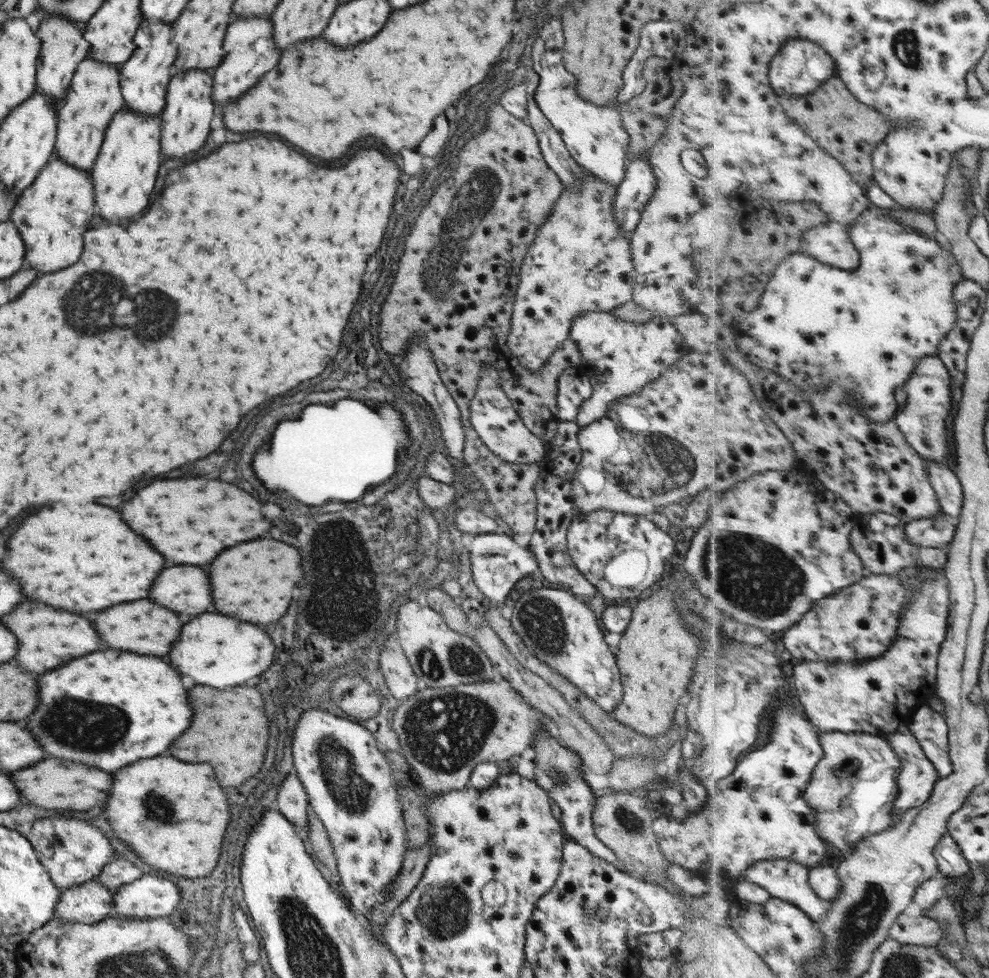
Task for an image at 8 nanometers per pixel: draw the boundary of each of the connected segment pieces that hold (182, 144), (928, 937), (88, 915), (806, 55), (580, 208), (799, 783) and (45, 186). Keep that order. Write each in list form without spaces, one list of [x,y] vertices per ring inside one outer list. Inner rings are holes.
[[[211,70],[188,71],[174,74],[168,85],[166,104],[161,112],[162,157],[168,160],[184,158],[196,150],[200,150],[206,144],[206,138],[210,135],[210,120],[214,116],[214,102],[212,100],[212,87],[214,80]]]
[[[902,913],[891,930],[891,938],[902,941],[906,944],[914,945],[937,945],[940,938],[944,938],[944,928],[942,923],[938,923],[934,919],[931,919],[928,915],[922,914],[920,916],[907,916],[906,913]]]
[[[96,879],[74,885],[61,891],[55,916],[62,921],[97,923],[115,914],[114,896],[114,889]]]
[[[790,40],[782,52],[774,58],[770,70],[770,82],[779,96],[806,96],[818,91],[838,76],[837,61],[820,44],[812,40]]]
[[[583,168],[584,171],[586,171],[586,178],[580,178],[582,179],[582,188],[565,188],[562,190],[562,194],[560,194],[560,198],[557,200],[556,206],[554,206],[554,210],[550,212],[548,215],[548,218],[546,218],[546,222],[538,228],[538,234],[536,234],[536,238],[534,238],[532,245],[528,248],[528,252],[526,252],[526,256],[524,256],[524,260],[522,260],[522,264],[520,264],[520,280],[518,280],[518,289],[516,292],[516,296],[514,298],[514,304],[513,304],[513,312],[512,312],[512,318],[510,320],[510,330],[508,334],[508,338],[506,340],[506,344],[508,347],[510,347],[510,354],[514,355],[514,358],[518,359],[520,361],[520,365],[526,367],[526,369],[530,369],[532,373],[536,373],[536,371],[540,371],[542,369],[542,366],[546,365],[546,361],[550,359],[550,356],[552,356],[552,353],[554,353],[554,350],[556,348],[560,347],[561,343],[563,343],[566,339],[570,336],[570,326],[574,324],[574,317],[578,315],[578,313],[582,311],[611,311],[613,308],[618,307],[618,305],[622,305],[622,303],[628,303],[630,300],[633,300],[634,292],[633,292],[633,286],[634,286],[634,260],[632,260],[632,248],[630,248],[630,238],[629,234],[626,232],[622,232],[622,228],[618,226],[618,222],[616,222],[616,218],[614,218],[614,197],[616,197],[616,189],[617,186],[612,186],[612,184],[607,184],[606,180],[602,180],[602,178],[598,178],[598,176],[594,176],[594,174],[591,174],[586,168]]]
[[[784,702],[784,708],[774,714],[768,746],[752,751],[732,775],[708,783],[704,809],[690,813],[682,822],[656,814],[653,829],[664,857],[692,872],[702,864],[722,860],[722,866],[738,879],[762,860],[792,860],[810,869],[829,864],[831,846],[818,833],[816,809],[806,799],[814,772],[825,759],[821,736],[822,728],[810,720],[806,708],[799,711]]]
[[[54,155],[24,192],[17,198],[9,220],[24,240],[26,267],[36,272],[58,272],[78,262],[83,251],[83,236],[98,214],[94,202],[91,172],[66,164]]]

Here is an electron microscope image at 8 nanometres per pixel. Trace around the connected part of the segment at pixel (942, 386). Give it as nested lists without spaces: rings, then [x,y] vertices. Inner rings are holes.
[[[938,354],[922,359],[918,364],[909,383],[906,384],[908,391],[908,404],[898,410],[896,420],[907,439],[917,448],[925,459],[938,462],[938,464],[950,464],[948,456],[952,458],[952,438],[948,430],[950,414],[954,412],[954,394],[952,394],[952,373],[946,363]]]

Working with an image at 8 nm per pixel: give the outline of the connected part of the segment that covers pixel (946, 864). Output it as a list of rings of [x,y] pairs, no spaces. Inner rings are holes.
[[[950,832],[944,834],[944,838],[936,847],[936,856],[939,860],[941,874],[944,876],[961,878],[969,876],[972,871],[972,866],[962,847]]]

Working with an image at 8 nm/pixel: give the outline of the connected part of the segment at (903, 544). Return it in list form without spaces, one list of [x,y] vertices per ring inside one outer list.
[[[886,512],[862,514],[860,522],[852,530],[852,546],[862,558],[866,571],[874,575],[898,575],[919,564],[928,568],[944,568],[950,556],[940,547],[923,547],[916,545],[907,532],[905,524],[898,516]]]

